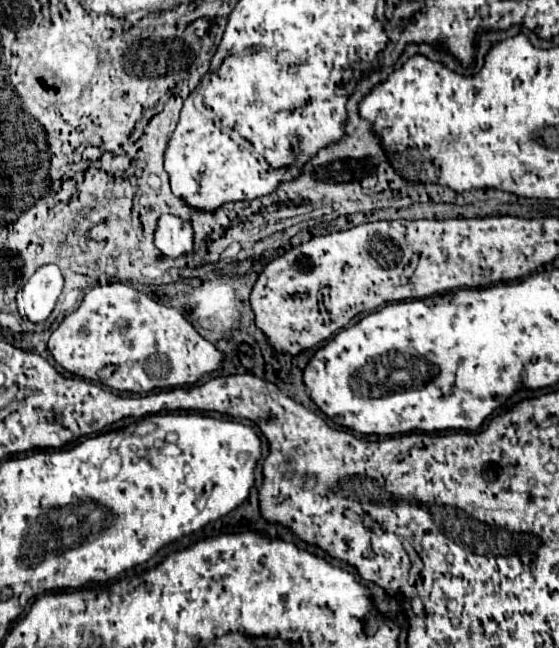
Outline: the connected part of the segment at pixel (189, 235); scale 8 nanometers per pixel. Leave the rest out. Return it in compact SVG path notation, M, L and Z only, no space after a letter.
M163 214L157 220L155 228L155 246L171 258L187 254L193 246L193 228L189 222L183 222L177 216Z

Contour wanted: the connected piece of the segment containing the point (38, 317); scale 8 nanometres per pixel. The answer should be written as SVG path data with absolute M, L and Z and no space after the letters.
M57 264L41 266L21 290L23 314L31 322L43 322L53 312L63 290L63 274Z

